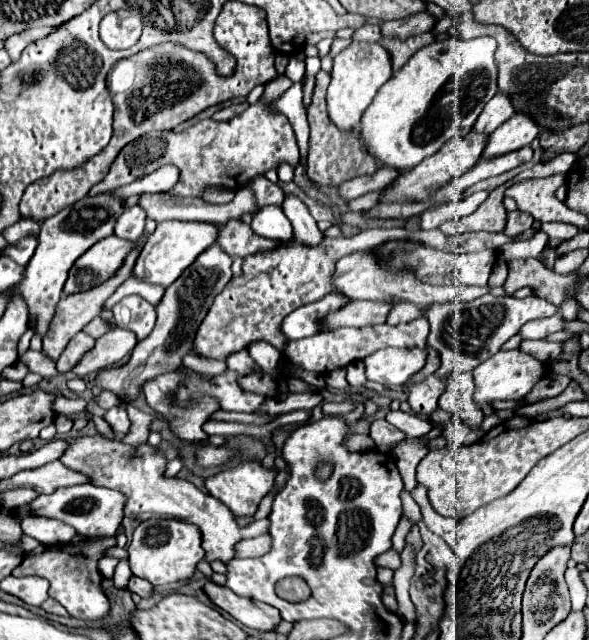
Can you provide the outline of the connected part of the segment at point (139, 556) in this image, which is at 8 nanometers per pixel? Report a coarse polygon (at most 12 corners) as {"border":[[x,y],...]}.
{"border":[[141,522],[131,572],[153,586],[189,582],[205,558],[199,530]]}

